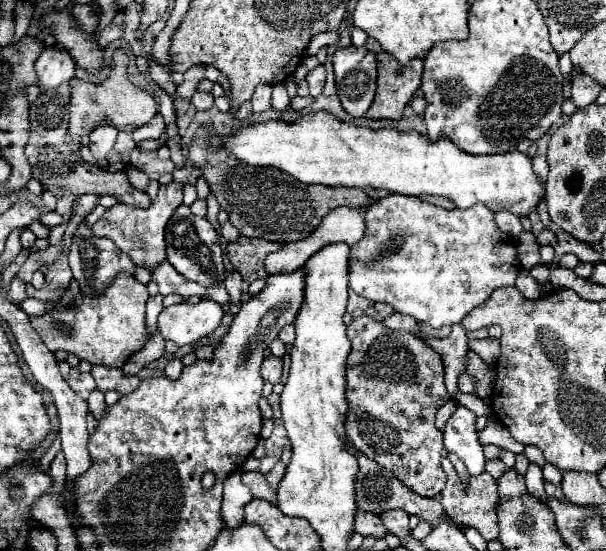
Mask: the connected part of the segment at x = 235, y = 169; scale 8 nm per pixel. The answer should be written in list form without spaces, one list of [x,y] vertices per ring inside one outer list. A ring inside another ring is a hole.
[[[198,131],[194,135],[192,145],[188,147],[188,155],[186,159],[190,163],[194,163],[196,167],[200,167],[202,177],[208,181],[210,191],[216,195],[220,207],[224,211],[228,211],[230,215],[230,223],[240,229],[240,233],[244,237],[262,237],[274,243],[290,243],[290,241],[298,241],[308,237],[318,225],[320,221],[336,207],[350,207],[350,209],[362,209],[366,205],[370,205],[370,197],[362,191],[362,189],[346,189],[346,187],[322,187],[322,185],[302,185],[300,181],[294,181],[294,177],[278,171],[278,169],[254,169],[248,167],[246,163],[238,161],[236,157],[228,155],[228,151],[216,143],[216,137],[212,133],[206,131]]]

